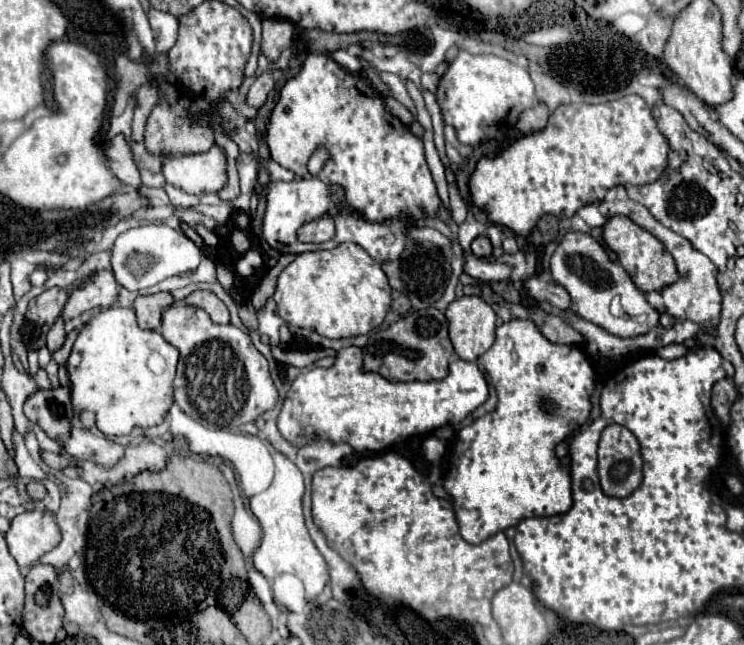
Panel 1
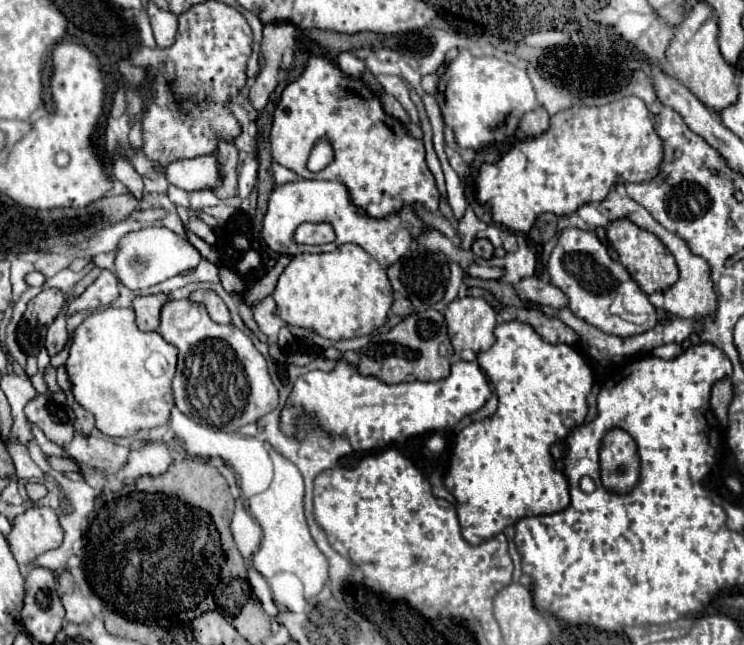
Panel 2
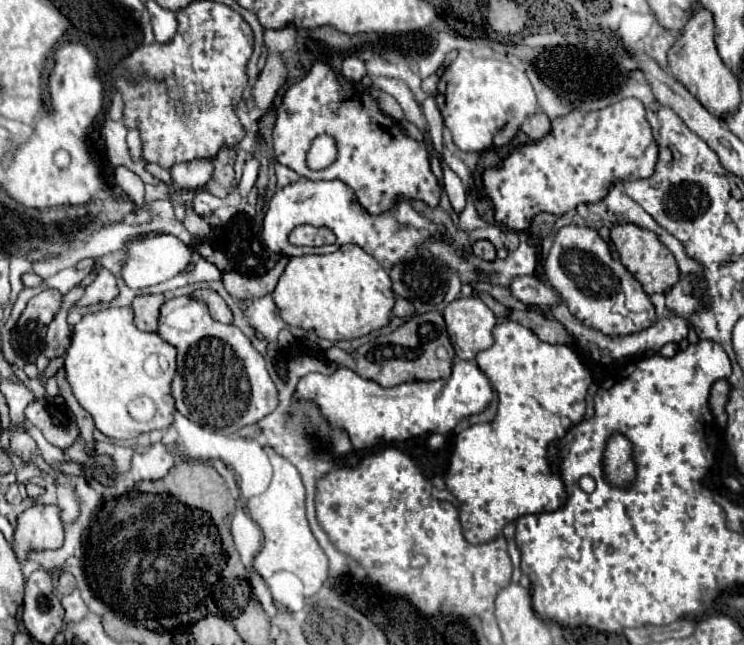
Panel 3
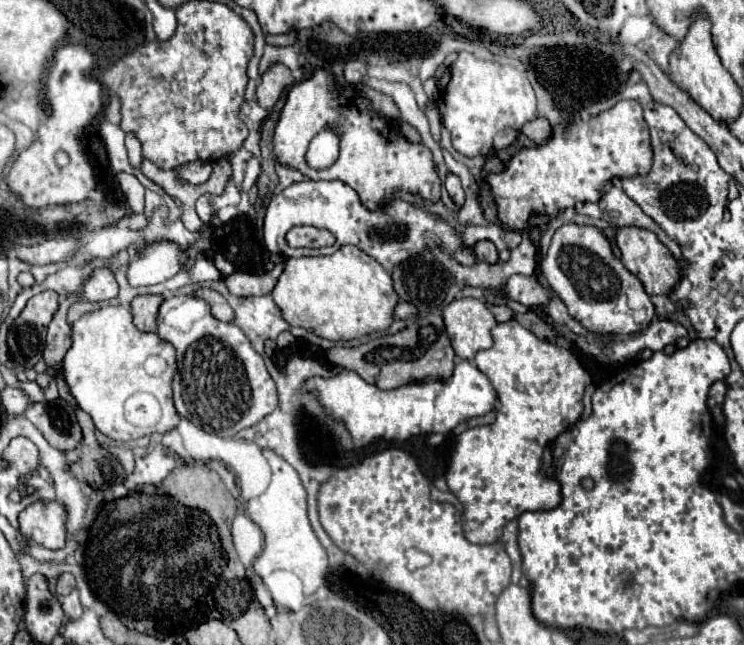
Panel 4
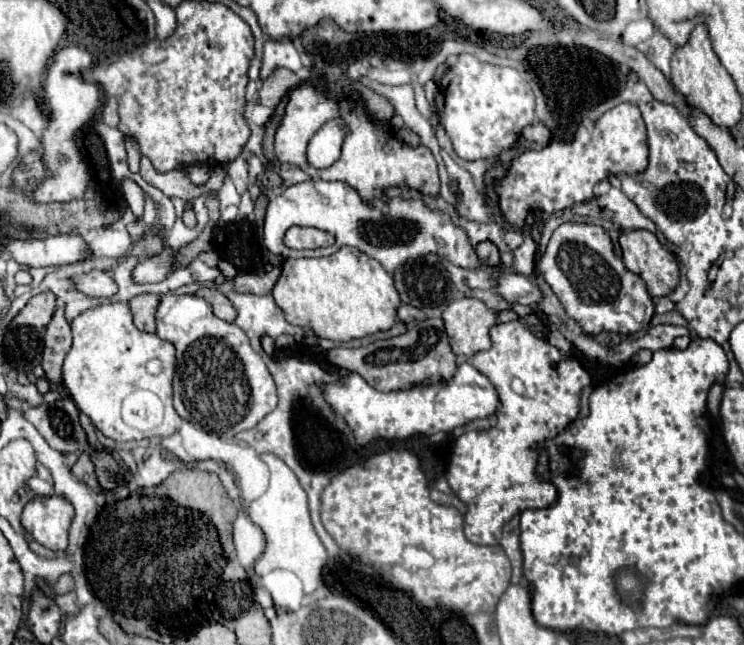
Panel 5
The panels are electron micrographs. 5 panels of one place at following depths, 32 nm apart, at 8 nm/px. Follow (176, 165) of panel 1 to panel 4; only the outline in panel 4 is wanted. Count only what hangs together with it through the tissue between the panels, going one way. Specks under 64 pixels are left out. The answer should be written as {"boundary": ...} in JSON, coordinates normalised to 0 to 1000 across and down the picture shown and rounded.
{"boundary":[[[261,248],[253,254],[245,254],[234,264],[242,276],[242,282],[253,282],[253,285],[274,285],[282,276],[285,267],[285,254],[282,251],[272,251],[272,248]]]}

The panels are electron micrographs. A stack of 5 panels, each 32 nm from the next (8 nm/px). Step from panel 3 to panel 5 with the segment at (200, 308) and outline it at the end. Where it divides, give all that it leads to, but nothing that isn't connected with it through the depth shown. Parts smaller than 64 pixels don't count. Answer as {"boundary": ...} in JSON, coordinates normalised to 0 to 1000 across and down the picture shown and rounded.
{"boundary":[[[261,456],[218,459],[212,487],[212,521],[237,540],[237,580],[234,580],[234,633],[237,639],[296,679],[315,679],[320,670],[341,664],[371,626],[368,589],[331,524],[317,505],[285,487],[282,471]]]}

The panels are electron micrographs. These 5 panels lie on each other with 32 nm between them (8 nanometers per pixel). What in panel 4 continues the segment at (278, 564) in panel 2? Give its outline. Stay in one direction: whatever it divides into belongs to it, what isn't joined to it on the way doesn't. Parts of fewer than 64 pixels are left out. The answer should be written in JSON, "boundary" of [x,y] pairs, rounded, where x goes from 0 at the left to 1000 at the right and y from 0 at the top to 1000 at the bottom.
{"boundary":[[[355,698],[355,707],[360,707],[360,716],[366,722],[366,747],[352,769],[339,772],[331,781],[336,803],[352,819],[352,825],[358,831],[355,853],[344,865],[341,884],[352,896],[363,893],[368,884],[390,884],[406,899],[409,921],[417,924],[434,907],[438,890],[446,888],[441,856],[435,856],[435,850],[430,847],[430,840],[414,809],[411,760],[403,747],[401,732],[382,710],[368,704],[366,698]]]}

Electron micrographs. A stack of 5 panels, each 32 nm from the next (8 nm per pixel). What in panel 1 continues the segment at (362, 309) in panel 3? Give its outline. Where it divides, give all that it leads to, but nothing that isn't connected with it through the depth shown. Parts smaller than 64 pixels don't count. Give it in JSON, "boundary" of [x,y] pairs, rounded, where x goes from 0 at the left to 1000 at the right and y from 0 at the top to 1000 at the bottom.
{"boundary":[[[462,375],[446,388],[401,394],[374,428],[368,465],[387,502],[419,509],[438,524],[470,524],[513,502],[527,456],[511,409],[481,378]]]}

